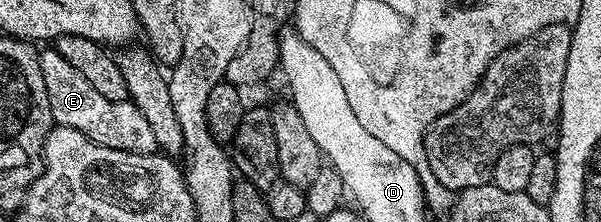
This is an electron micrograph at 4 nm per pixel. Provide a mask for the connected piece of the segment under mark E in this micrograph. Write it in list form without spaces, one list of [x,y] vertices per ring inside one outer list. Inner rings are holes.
[[[55,49],[39,55],[43,82],[51,105],[51,117],[58,127],[70,127],[107,149],[119,149],[136,155],[152,155],[158,150],[155,136],[139,109],[128,101],[107,101]]]

